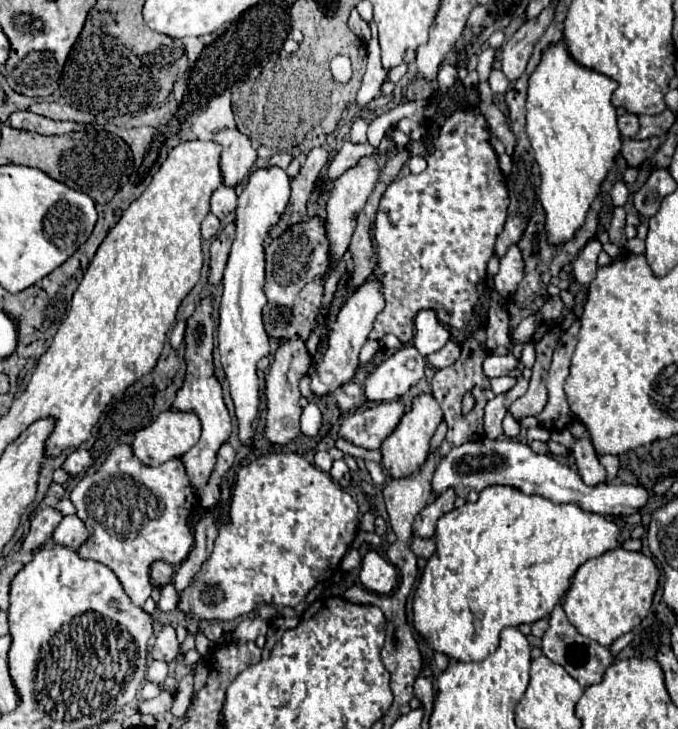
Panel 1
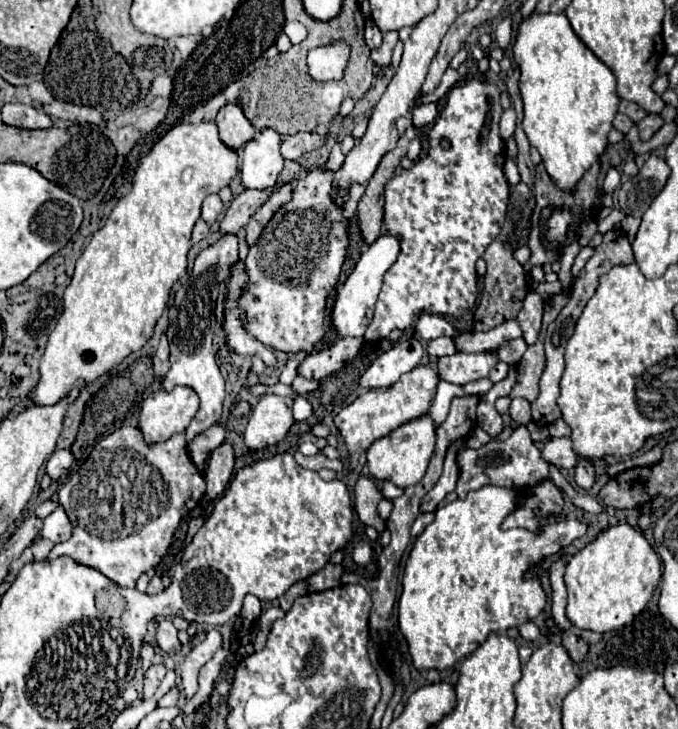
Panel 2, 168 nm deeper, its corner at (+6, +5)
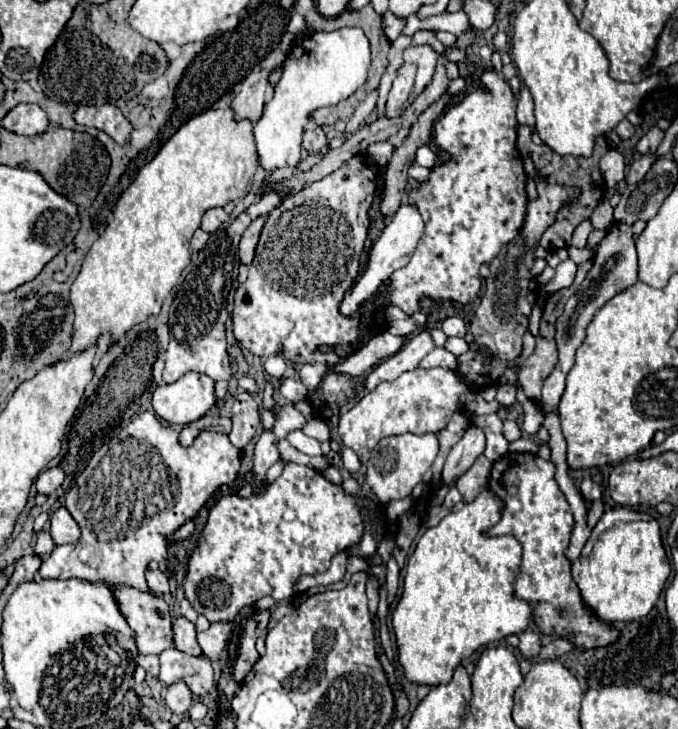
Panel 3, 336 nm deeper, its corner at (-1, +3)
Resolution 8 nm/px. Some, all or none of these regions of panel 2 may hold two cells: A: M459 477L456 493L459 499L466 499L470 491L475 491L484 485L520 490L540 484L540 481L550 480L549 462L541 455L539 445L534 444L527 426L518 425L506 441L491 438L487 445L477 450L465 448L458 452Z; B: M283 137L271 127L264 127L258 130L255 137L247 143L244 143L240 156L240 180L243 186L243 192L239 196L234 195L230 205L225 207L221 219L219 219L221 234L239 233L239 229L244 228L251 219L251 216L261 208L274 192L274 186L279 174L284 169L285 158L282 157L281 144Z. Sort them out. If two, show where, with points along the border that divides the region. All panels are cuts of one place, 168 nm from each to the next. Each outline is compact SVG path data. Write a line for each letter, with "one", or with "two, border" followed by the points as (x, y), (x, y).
A: one
B: two, border (243, 189), (258, 189), (273, 189)

